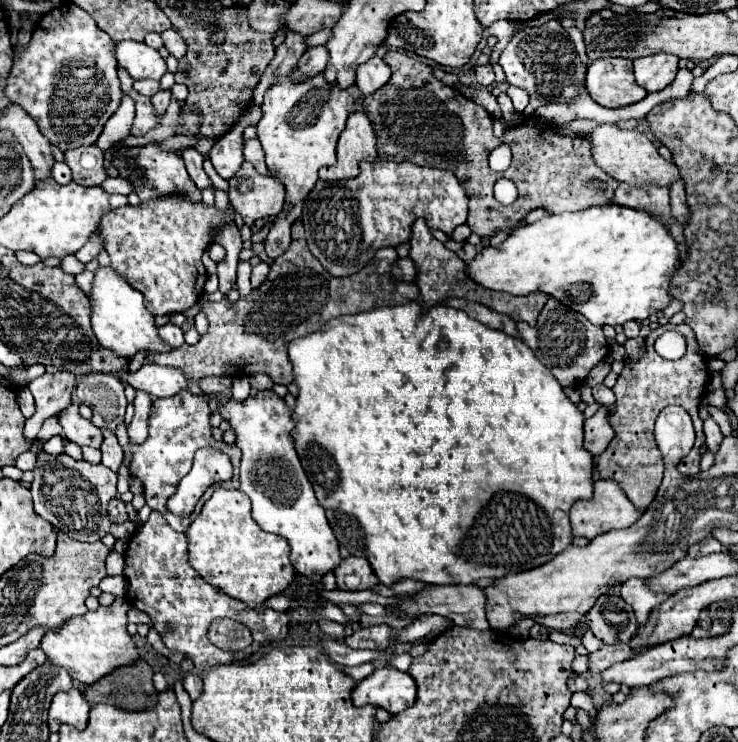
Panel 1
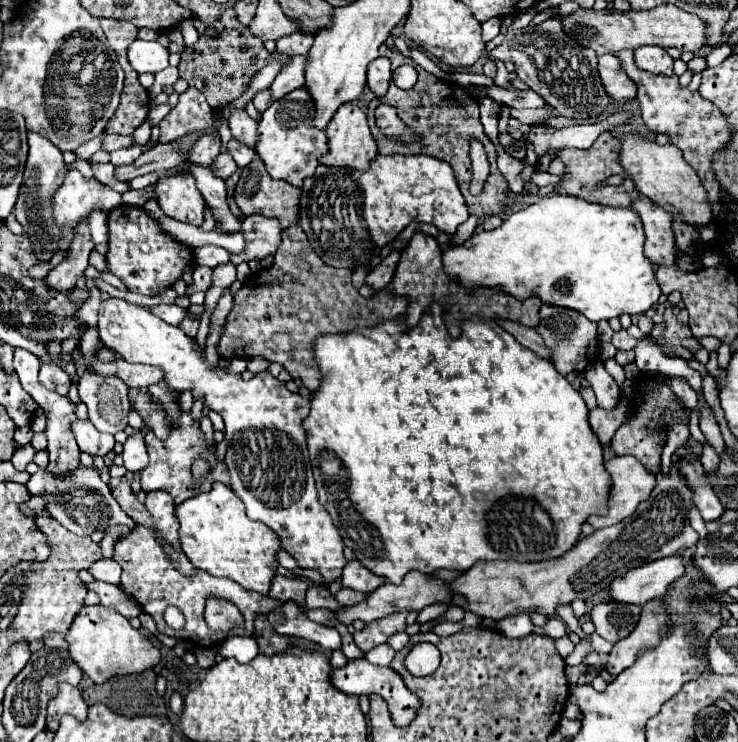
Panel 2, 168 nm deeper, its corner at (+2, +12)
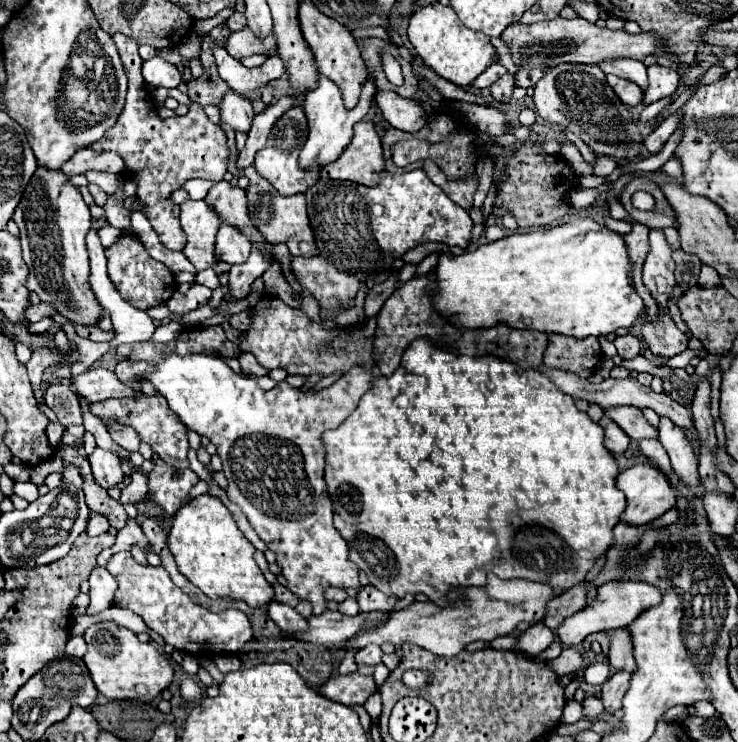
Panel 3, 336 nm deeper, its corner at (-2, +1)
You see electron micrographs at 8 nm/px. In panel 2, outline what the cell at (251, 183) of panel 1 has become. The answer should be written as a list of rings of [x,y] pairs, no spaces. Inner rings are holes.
[[[254,158],[246,168],[242,168],[240,180],[238,180],[236,192],[234,192],[234,200],[240,206],[244,216],[250,216],[250,214],[274,216],[274,218],[280,220],[282,228],[288,228],[288,226],[296,224],[296,218],[298,218],[298,198],[300,198],[300,188],[292,188],[290,184],[286,184],[282,180],[274,180],[266,172],[264,162],[260,158]]]

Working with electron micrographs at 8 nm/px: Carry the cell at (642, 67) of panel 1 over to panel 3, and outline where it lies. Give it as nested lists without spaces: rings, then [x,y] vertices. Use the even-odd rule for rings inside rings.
[[[650,65],[648,67],[648,91],[644,91],[644,105],[650,105],[662,97],[668,97],[676,91],[680,83],[680,75],[670,69],[670,67],[662,67],[662,65]]]

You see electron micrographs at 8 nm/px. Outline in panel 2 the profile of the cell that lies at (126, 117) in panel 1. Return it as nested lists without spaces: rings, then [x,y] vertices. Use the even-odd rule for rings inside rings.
[[[100,134],[100,136],[96,136],[94,140],[88,140],[84,146],[80,146],[78,150],[76,150],[76,154],[80,156],[80,158],[84,158],[84,160],[88,160],[94,152],[98,152],[100,150],[100,146],[102,146],[102,140],[104,140],[104,136]]]

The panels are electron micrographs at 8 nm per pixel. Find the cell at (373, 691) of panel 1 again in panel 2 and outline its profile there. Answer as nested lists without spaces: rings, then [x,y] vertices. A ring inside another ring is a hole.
[[[366,658],[350,660],[344,668],[336,668],[336,670],[332,670],[332,684],[334,684],[340,692],[344,692],[344,694],[352,694],[352,696],[380,694],[380,696],[388,702],[392,720],[394,720],[394,724],[398,724],[398,726],[406,726],[406,724],[410,724],[412,718],[416,716],[416,710],[420,708],[418,698],[406,688],[402,676],[400,676],[396,670],[374,666],[374,664],[370,664]]]

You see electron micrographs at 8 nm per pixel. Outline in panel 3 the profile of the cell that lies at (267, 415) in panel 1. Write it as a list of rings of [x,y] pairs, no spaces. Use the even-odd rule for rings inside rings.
[[[150,341],[134,343],[132,347],[134,347],[134,349],[132,349],[132,355],[128,357],[132,363],[136,363],[136,361],[152,361],[152,363],[156,365],[156,371],[150,373],[148,379],[152,381],[152,385],[156,387],[156,391],[166,397],[170,409],[182,419],[182,423],[184,423],[188,429],[196,431],[198,435],[208,437],[210,443],[214,443],[214,445],[218,447],[218,455],[220,455],[222,465],[224,465],[224,475],[226,475],[226,479],[228,479],[228,489],[226,489],[226,493],[228,493],[230,501],[234,501],[236,505],[242,507],[242,511],[244,511],[244,515],[248,517],[250,525],[256,529],[256,533],[260,535],[260,539],[268,545],[268,549],[276,553],[276,563],[280,565],[282,575],[284,575],[284,579],[286,579],[286,589],[292,591],[296,597],[308,599],[308,601],[314,603],[314,601],[320,601],[320,599],[322,599],[322,597],[320,597],[322,585],[326,585],[326,587],[342,587],[342,589],[360,587],[360,583],[358,583],[358,567],[348,561],[348,545],[346,545],[344,539],[338,535],[338,531],[334,529],[334,523],[332,523],[334,511],[332,511],[332,501],[330,501],[328,495],[326,495],[326,483],[324,483],[324,443],[322,443],[322,433],[328,431],[328,429],[340,427],[340,423],[356,409],[356,403],[360,401],[360,397],[368,391],[368,387],[372,387],[374,373],[372,373],[372,371],[364,371],[364,367],[352,367],[352,371],[348,371],[348,375],[342,375],[336,383],[332,383],[330,387],[326,387],[326,389],[322,389],[322,391],[300,391],[300,389],[292,387],[292,385],[286,383],[286,381],[278,383],[278,385],[276,385],[274,389],[270,389],[270,391],[264,391],[264,389],[260,389],[260,387],[256,385],[254,377],[244,377],[244,375],[240,375],[240,373],[234,373],[220,357],[212,357],[212,355],[184,355],[184,357],[180,357],[180,355],[170,355],[170,353],[166,353],[166,345],[164,345],[164,343],[150,343]]]

